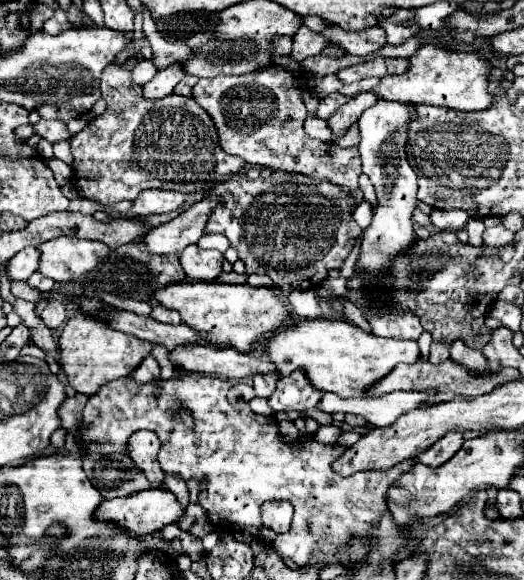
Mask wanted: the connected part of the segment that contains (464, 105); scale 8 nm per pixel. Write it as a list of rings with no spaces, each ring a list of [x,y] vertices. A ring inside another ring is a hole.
[[[421,45],[409,57],[409,69],[403,75],[383,77],[377,87],[371,91],[389,101],[403,103],[425,103],[425,105],[443,105],[457,111],[481,111],[491,105],[491,95],[487,93],[487,75],[491,65],[487,59],[481,59],[475,51],[447,51],[437,45]]]

